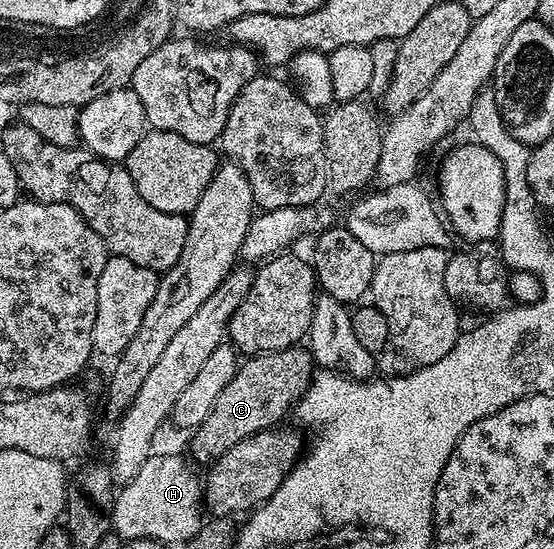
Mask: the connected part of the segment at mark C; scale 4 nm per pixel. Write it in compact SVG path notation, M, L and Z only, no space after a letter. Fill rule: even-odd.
M303 345L244 358L233 381L221 389L221 397L217 397L217 405L213 405L209 417L205 417L203 424L192 434L195 436L191 439L190 458L210 465L233 449L237 441L282 424L279 422L292 414L295 404L311 387L316 374L317 364L310 350Z

